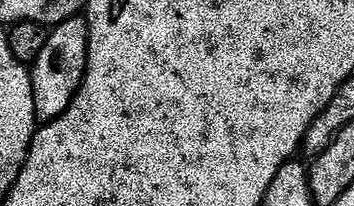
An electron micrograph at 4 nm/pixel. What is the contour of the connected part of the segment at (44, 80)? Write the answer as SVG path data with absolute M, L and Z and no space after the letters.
M76 16L57 23L48 33L45 49L30 67L33 84L33 104L35 116L40 123L46 124L60 118L74 100L79 85L87 74L87 57L89 56L89 28L86 17Z

